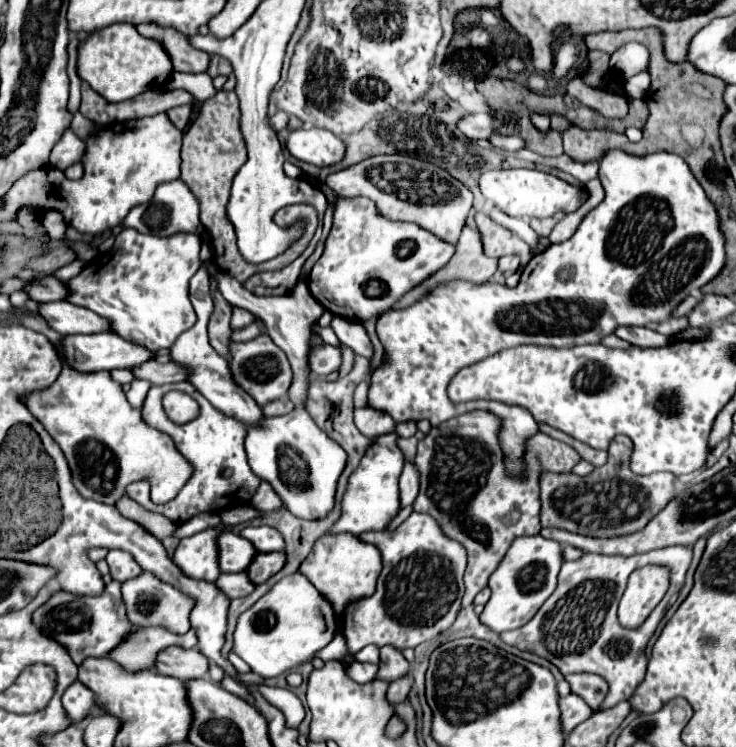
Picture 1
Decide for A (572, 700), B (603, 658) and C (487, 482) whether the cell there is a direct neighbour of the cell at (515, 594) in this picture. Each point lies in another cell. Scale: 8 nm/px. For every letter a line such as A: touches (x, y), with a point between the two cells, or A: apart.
A: apart
B: touches (540, 606)
C: touches (508, 550)

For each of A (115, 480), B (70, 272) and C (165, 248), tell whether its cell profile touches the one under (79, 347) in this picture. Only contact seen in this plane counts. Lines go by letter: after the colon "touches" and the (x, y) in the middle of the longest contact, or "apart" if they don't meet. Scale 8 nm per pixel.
A: touches (80, 370)
B: apart
C: touches (133, 341)

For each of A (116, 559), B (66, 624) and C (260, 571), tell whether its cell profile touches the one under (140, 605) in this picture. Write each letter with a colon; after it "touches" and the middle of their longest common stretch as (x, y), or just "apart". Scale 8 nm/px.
A: touches (132, 577)
B: touches (125, 606)
C: apart

